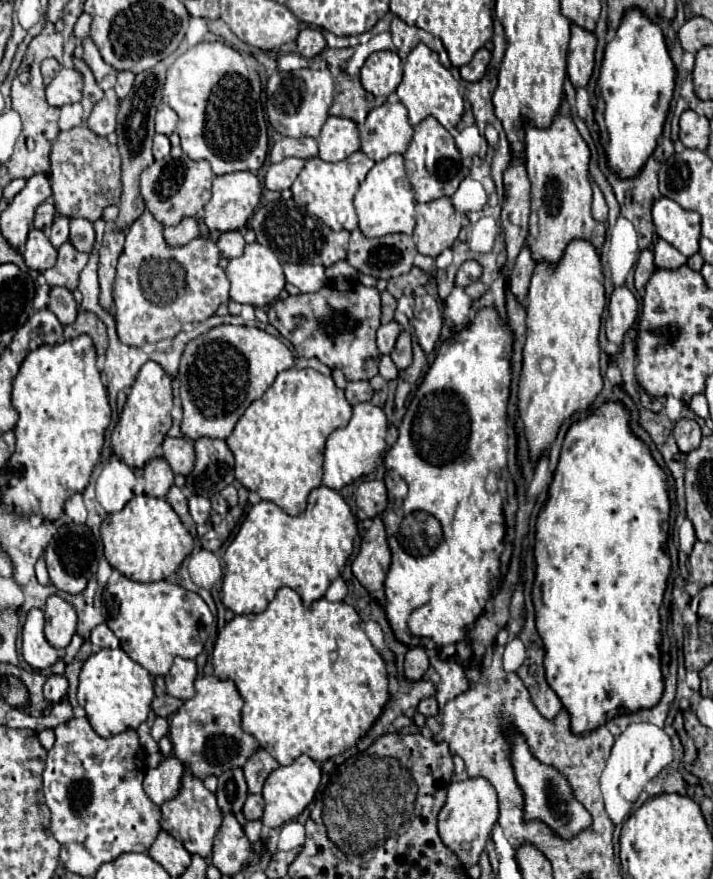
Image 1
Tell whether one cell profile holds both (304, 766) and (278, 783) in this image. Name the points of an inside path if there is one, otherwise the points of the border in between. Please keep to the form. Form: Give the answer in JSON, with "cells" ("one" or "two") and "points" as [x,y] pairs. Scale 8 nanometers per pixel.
{"cells":"one","points":[[291,772]]}

